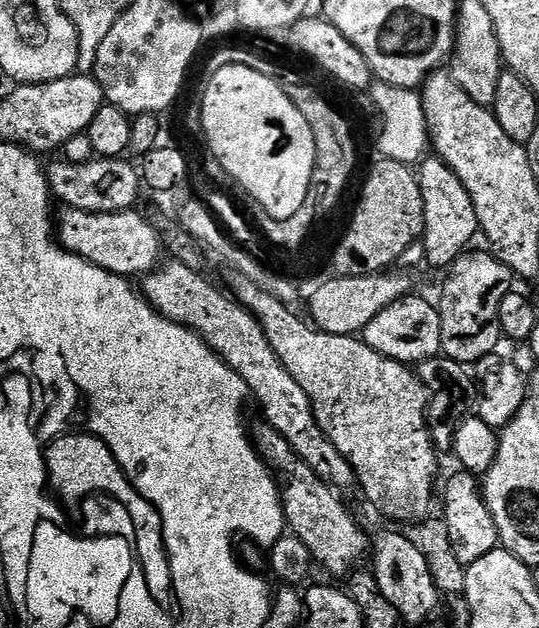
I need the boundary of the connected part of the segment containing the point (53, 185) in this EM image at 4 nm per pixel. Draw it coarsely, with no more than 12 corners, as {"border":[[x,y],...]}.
{"border":[[122,158],[44,170],[51,195],[71,210],[135,209],[144,183]]}

